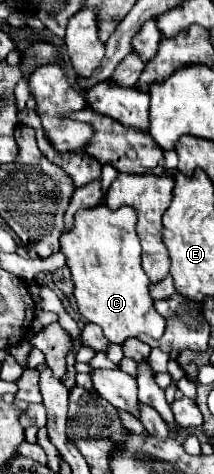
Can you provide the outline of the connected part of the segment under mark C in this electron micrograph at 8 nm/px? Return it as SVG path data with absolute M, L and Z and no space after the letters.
M97 205L91 209L77 211L73 217L73 227L69 231L63 231L59 239L61 251L67 257L67 267L75 283L73 295L75 295L79 313L89 323L99 325L105 337L117 345L121 345L127 337L137 337L139 333L147 333L159 339L165 331L165 319L155 311L153 299L149 295L151 281L141 267L141 243L135 233L135 223L137 223L137 211L133 207L119 207L113 211L107 205Z

